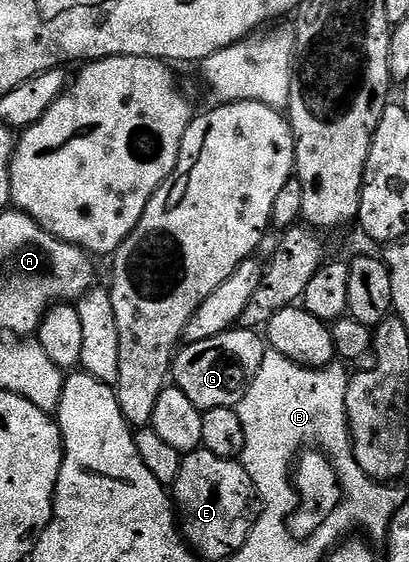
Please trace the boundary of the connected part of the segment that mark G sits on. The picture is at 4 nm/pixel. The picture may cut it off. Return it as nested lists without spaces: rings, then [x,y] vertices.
[[[234,327],[228,329],[225,333],[215,335],[211,339],[203,339],[199,343],[188,343],[178,352],[177,356],[173,358],[173,367],[171,370],[172,380],[175,382],[176,388],[183,391],[183,395],[187,395],[187,399],[191,399],[191,403],[195,403],[195,407],[202,411],[206,409],[214,409],[215,407],[227,407],[228,409],[236,407],[241,402],[243,395],[247,395],[247,391],[251,387],[251,383],[255,379],[255,375],[259,375],[259,367],[263,363],[267,352],[267,341],[264,336],[256,329],[243,329],[240,327]]]

